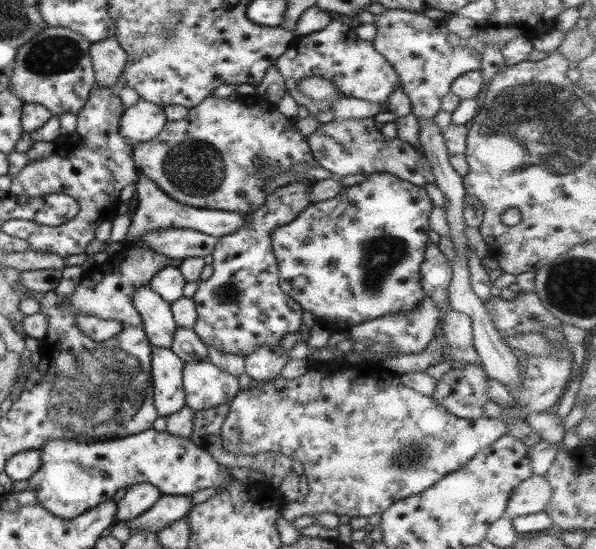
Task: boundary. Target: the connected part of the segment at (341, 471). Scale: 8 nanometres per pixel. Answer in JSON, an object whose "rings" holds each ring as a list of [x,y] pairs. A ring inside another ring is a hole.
{"rings":[[[548,340],[550,352],[540,355],[525,354],[522,360],[517,359],[518,376],[520,376],[520,389],[518,391],[509,391],[513,406],[511,408],[504,408],[500,419],[477,417],[476,419],[458,419],[450,415],[438,403],[434,403],[430,396],[425,396],[419,392],[403,387],[398,375],[396,373],[385,369],[382,363],[369,363],[362,361],[356,364],[345,363],[343,359],[333,359],[330,362],[318,361],[308,369],[308,372],[300,377],[292,380],[286,380],[278,377],[274,381],[268,381],[265,385],[260,385],[254,388],[246,388],[245,390],[238,390],[238,393],[229,401],[229,410],[223,422],[220,424],[221,446],[234,456],[239,458],[244,455],[254,455],[255,453],[266,453],[267,451],[277,451],[278,453],[290,458],[293,464],[303,467],[303,474],[306,477],[306,483],[309,487],[308,493],[305,495],[305,500],[302,503],[289,502],[285,503],[279,515],[282,519],[290,522],[300,516],[311,516],[315,513],[332,513],[338,517],[348,516],[352,517],[367,517],[381,514],[389,505],[395,501],[404,499],[409,495],[416,495],[424,491],[427,487],[434,485],[438,479],[451,471],[459,470],[465,466],[465,463],[476,455],[481,449],[494,443],[499,437],[509,433],[508,426],[506,426],[508,419],[514,421],[523,421],[529,413],[542,413],[543,411],[552,410],[552,405],[558,401],[561,394],[564,393],[564,388],[568,386],[572,374],[572,353],[566,341],[555,342]]]}

